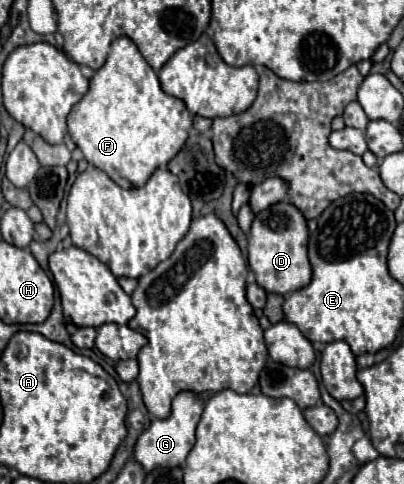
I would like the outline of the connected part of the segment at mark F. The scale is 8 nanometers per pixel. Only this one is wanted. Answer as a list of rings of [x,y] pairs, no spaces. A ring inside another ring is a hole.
[[[115,38],[111,54],[91,78],[87,94],[71,108],[67,128],[87,162],[109,174],[121,188],[139,188],[183,148],[191,118],[183,100],[161,90],[157,74],[137,46],[129,38]]]

